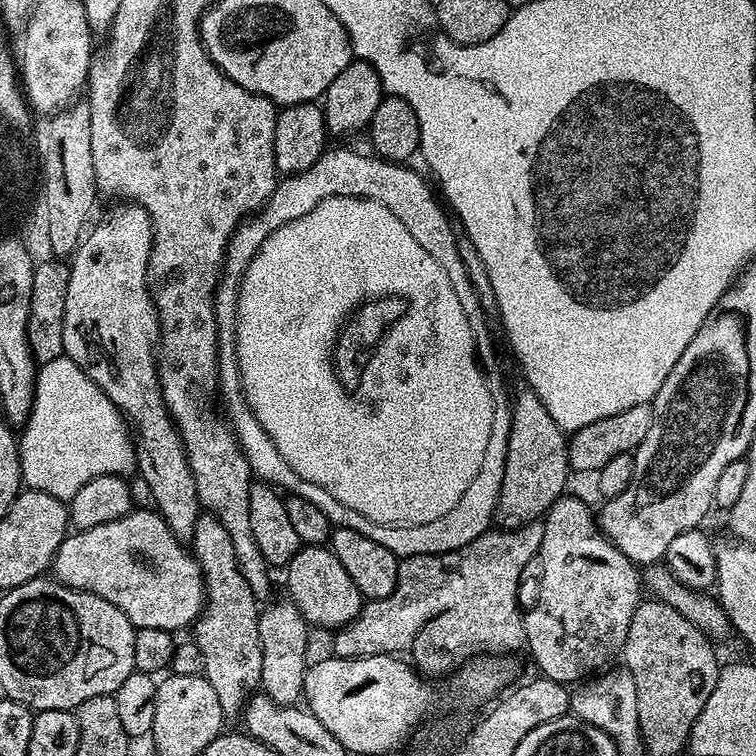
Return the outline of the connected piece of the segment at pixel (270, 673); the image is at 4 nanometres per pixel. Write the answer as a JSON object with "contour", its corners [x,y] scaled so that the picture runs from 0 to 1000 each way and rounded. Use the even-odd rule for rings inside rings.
{"contour":[[[373,794],[358,799],[345,808],[343,817],[341,836],[343,847],[347,849],[344,910],[348,919],[357,922],[370,935],[385,935],[401,922],[410,831],[385,795]]]}

